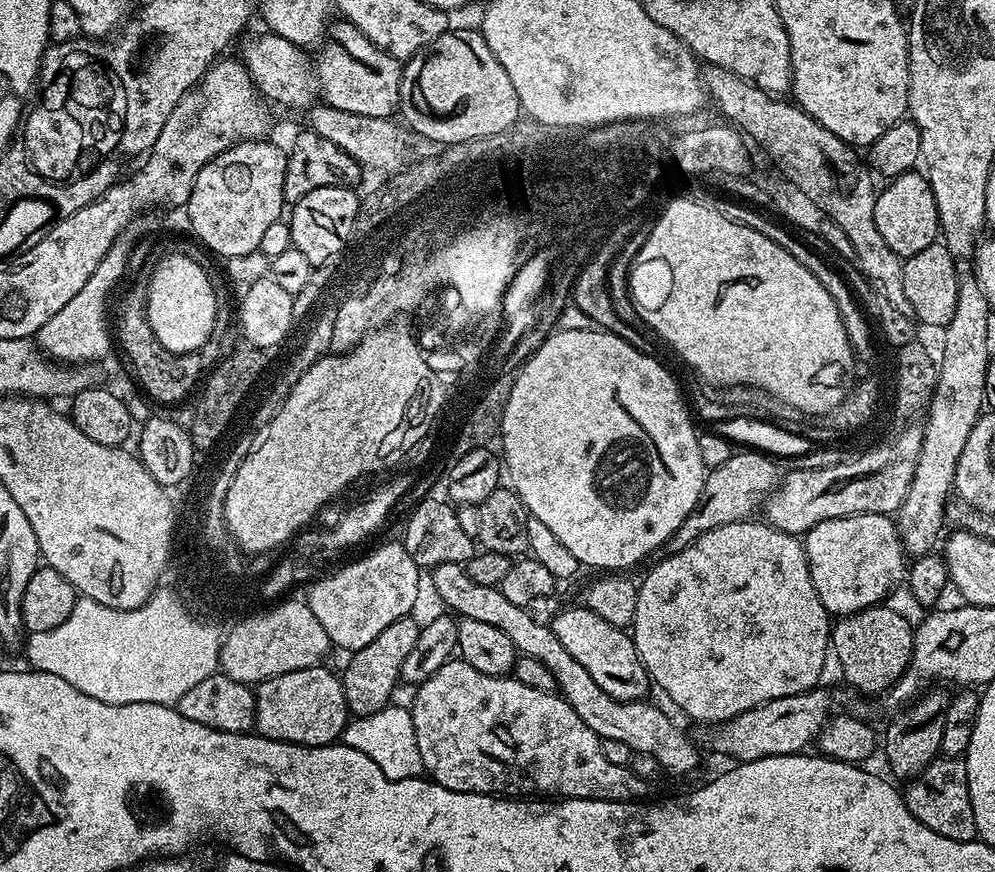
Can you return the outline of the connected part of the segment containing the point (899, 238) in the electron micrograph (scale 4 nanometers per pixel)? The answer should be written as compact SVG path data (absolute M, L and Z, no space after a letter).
M913 170L900 176L893 176L888 184L879 189L874 202L874 223L878 226L886 246L902 258L926 250L926 246L937 243L941 235L940 219L936 209L936 199L928 185L927 175L923 171Z

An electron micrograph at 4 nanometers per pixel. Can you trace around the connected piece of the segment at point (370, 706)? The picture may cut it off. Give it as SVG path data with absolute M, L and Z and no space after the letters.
M409 614L398 618L398 622L390 622L390 626L386 626L386 630L382 630L382 634L374 638L374 642L362 646L347 657L348 665L342 671L342 679L348 710L353 717L369 716L389 707L391 700L388 699L391 698L396 684L401 683L402 662L406 662L406 654L410 654L410 650L414 650L414 642L418 642L422 624L414 617L415 615Z

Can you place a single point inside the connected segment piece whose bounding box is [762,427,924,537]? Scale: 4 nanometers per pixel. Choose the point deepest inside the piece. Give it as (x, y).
(876, 483)

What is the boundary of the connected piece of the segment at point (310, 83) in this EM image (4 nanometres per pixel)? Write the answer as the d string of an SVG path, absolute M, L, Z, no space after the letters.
M265 31L263 35L246 41L244 49L238 53L239 59L252 75L260 95L273 105L282 104L286 108L301 110L311 108L318 100L318 85L313 63L305 49L299 48L294 42L286 42L286 38L275 36L273 32Z

